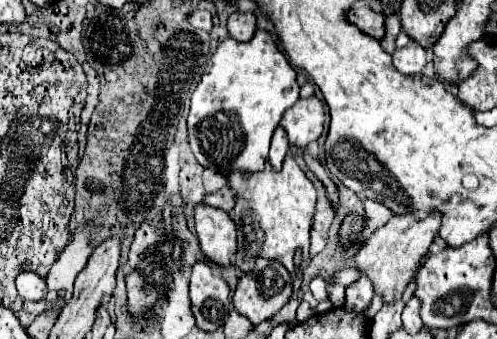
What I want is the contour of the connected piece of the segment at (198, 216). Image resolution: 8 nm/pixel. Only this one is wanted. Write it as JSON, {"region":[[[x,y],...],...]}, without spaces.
{"region":[[[199,202],[195,206],[195,232],[205,256],[227,266],[237,250],[237,228],[229,214]]]}

